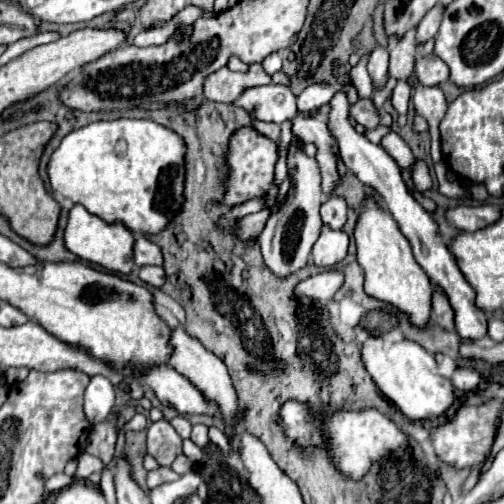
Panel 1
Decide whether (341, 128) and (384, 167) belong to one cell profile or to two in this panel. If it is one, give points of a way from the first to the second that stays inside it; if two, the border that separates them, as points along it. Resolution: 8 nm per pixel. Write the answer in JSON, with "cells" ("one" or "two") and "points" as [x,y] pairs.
{"cells":"one","points":[[364,148]]}

